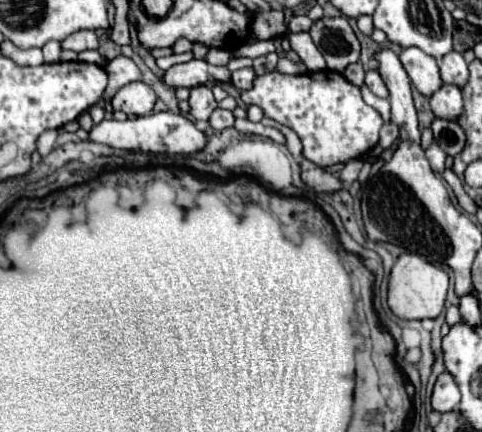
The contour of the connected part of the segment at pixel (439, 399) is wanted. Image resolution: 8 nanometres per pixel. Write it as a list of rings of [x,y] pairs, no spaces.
[[[443,372],[433,388],[433,396],[431,396],[431,406],[437,412],[449,412],[455,410],[457,404],[461,400],[461,392],[457,388],[457,382],[453,380],[453,376],[449,376],[449,372]]]

